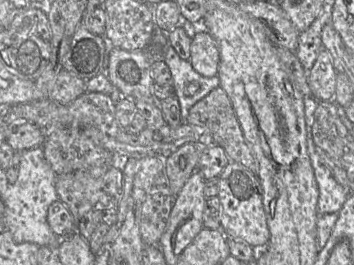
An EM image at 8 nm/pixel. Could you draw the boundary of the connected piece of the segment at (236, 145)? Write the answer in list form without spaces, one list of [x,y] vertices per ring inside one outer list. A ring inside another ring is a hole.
[[[221,86],[213,89],[208,95],[197,101],[191,107],[185,122],[190,125],[207,127],[212,133],[214,142],[225,149],[231,161],[243,164],[258,175],[260,164],[250,143],[244,136],[231,100]]]

